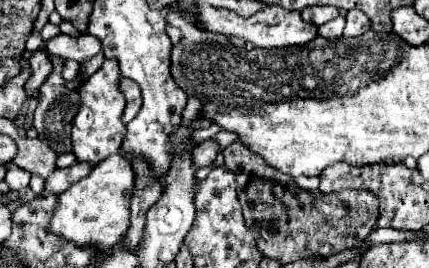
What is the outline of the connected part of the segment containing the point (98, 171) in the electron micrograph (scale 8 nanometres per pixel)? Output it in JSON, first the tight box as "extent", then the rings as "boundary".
{"extent":[47,155,135,251],"boundary":[[[111,155],[97,163],[87,177],[73,183],[65,193],[57,197],[53,217],[47,225],[47,233],[63,237],[75,247],[91,247],[97,251],[107,251],[117,245],[129,229],[129,197],[131,185],[135,183],[135,173],[123,157]]]}

